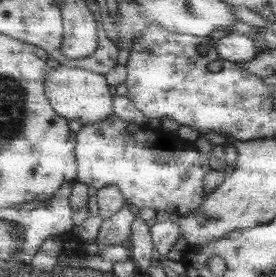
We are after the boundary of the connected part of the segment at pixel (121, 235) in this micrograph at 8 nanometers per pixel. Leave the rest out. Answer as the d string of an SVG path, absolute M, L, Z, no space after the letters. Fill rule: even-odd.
M124 205L112 217L104 219L96 237L99 251L104 251L112 245L127 245L136 214L136 210Z

